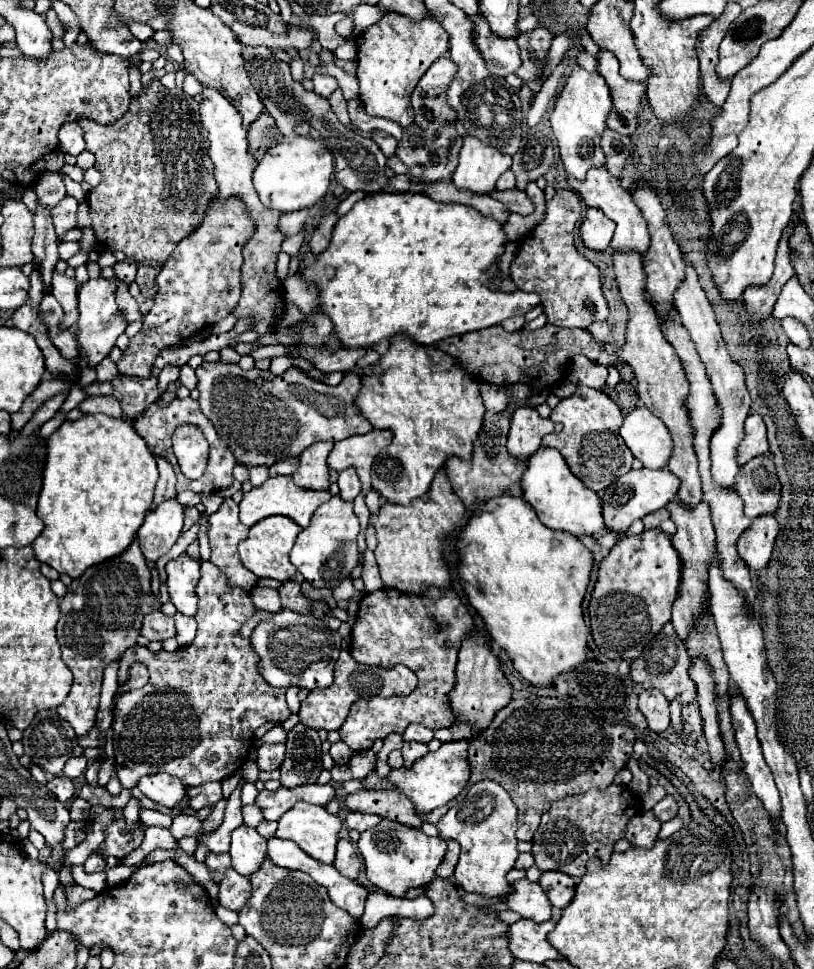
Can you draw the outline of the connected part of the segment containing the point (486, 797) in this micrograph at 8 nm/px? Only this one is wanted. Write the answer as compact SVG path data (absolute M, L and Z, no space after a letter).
M475 782L469 788L467 796L451 806L449 812L437 822L437 828L443 838L453 838L461 844L461 856L455 868L455 882L463 890L489 898L509 894L511 884L507 884L505 876L519 856L515 838L517 808L509 794L497 782Z

